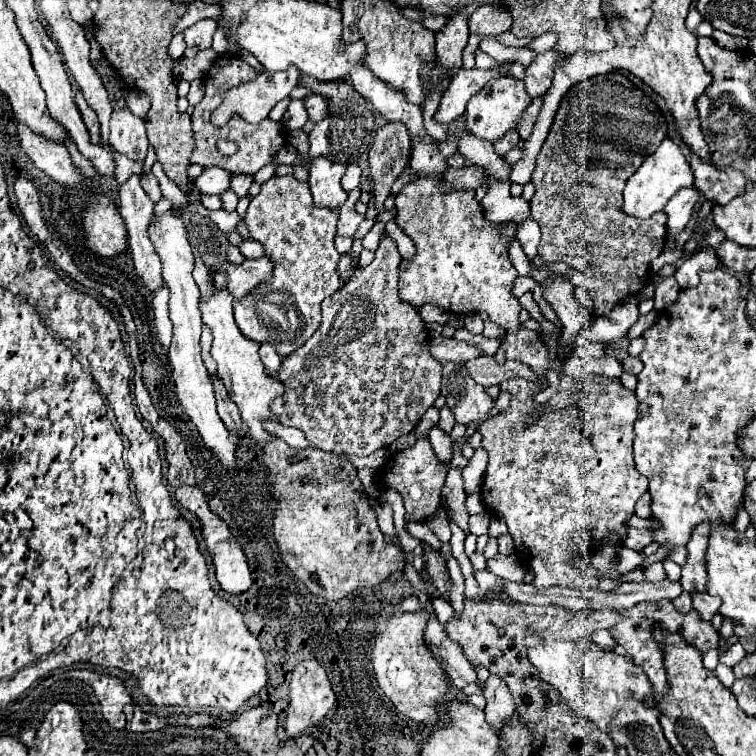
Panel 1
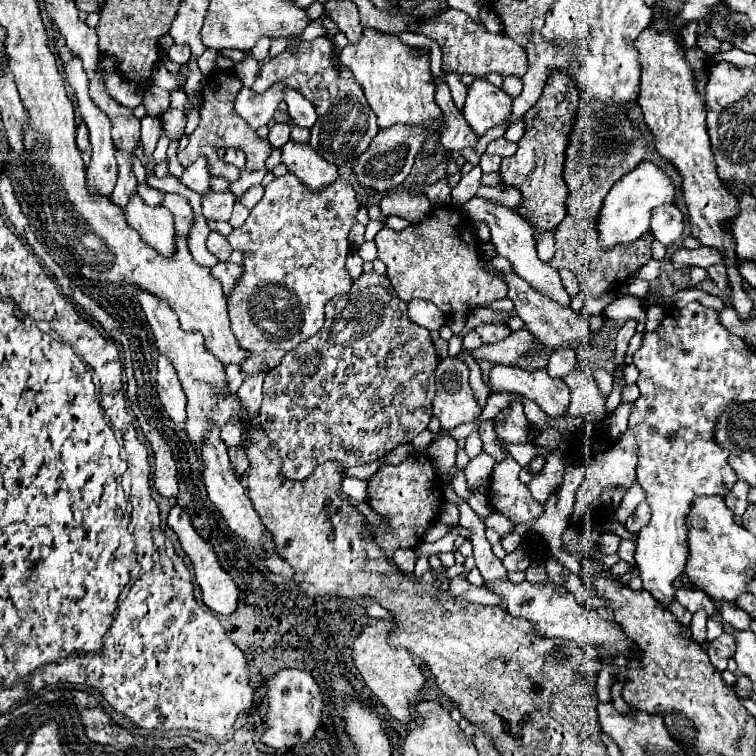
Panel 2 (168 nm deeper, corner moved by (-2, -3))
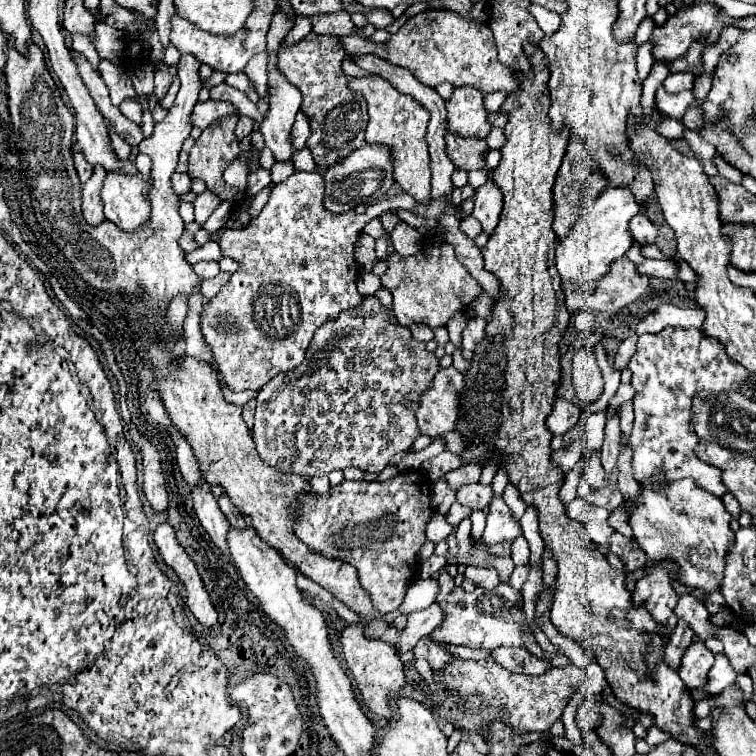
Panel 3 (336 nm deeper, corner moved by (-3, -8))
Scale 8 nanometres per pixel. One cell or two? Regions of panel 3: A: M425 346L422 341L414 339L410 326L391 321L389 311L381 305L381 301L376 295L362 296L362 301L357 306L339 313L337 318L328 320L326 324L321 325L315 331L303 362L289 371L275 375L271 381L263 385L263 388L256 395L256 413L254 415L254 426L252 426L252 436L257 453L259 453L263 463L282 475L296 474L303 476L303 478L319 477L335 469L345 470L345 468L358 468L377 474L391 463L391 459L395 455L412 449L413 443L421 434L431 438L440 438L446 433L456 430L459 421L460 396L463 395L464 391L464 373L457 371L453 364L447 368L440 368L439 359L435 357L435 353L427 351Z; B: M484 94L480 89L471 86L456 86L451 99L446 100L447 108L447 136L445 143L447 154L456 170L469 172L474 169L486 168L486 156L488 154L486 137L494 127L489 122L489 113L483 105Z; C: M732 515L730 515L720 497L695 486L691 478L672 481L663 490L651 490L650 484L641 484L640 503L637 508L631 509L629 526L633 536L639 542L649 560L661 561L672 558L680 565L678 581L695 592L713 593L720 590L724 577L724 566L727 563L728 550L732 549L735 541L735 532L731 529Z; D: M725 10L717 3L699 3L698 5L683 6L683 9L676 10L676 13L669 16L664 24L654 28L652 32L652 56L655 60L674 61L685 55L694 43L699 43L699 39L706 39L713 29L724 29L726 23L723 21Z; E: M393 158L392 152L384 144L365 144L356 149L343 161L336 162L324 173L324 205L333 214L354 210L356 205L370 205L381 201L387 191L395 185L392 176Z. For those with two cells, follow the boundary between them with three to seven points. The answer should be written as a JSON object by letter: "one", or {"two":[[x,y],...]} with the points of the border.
{"A":{"two":[[439,367],[430,387],[421,394],[415,410],[418,429],[422,433]]},"B":{"two":[[448,132],[452,131],[463,136],[479,136],[484,138]]},"C":"one","D":"one","E":"one"}

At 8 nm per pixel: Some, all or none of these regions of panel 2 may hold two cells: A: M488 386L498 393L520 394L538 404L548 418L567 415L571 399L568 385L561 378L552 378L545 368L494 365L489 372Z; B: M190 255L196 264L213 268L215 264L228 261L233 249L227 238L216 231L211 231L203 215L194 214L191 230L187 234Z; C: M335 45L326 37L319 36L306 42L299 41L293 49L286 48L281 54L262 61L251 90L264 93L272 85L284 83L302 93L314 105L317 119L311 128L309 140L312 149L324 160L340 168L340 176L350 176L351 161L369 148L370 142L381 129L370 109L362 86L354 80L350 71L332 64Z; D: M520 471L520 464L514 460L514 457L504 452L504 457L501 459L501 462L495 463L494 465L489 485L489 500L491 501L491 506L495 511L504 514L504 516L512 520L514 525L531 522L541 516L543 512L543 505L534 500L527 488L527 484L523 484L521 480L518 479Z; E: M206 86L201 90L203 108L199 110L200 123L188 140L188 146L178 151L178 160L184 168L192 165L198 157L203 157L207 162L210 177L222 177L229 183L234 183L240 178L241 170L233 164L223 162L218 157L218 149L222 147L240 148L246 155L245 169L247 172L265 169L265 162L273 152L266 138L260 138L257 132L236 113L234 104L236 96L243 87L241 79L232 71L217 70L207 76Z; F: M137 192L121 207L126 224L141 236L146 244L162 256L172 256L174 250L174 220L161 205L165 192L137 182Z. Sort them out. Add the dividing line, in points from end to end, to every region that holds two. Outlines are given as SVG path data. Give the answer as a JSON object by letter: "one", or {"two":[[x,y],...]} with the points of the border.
{"A":"one","B":{"two":[[211,231],[205,240],[205,247],[219,261]]},"C":"one","D":"one","E":"one","F":{"two":[[136,192],[146,203],[160,205]]}}

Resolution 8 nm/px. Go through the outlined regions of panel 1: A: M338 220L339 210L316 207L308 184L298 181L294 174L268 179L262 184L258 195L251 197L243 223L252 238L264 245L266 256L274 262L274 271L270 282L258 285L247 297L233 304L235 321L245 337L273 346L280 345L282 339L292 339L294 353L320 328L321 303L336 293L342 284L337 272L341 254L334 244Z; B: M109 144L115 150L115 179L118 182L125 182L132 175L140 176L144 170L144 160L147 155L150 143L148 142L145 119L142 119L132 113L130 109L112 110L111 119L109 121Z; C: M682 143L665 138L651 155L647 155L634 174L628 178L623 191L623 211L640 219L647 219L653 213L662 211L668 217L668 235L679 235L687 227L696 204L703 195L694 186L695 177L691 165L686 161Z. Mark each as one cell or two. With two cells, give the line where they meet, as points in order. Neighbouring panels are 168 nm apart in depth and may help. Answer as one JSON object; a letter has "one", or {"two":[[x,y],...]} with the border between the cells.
{"A":"one","B":{"two":[[115,152],[129,157],[143,161]]},"C":{"two":[[693,186],[685,185],[682,187],[665,204],[664,209]]}}

